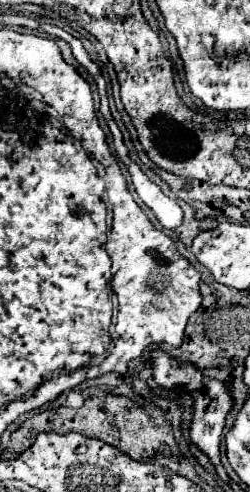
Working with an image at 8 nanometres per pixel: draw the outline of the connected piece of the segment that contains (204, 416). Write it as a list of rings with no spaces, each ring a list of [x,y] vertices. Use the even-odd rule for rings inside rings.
[[[219,379],[205,381],[205,393],[193,391],[195,409],[191,421],[193,443],[219,465],[219,437],[225,427],[225,417],[233,407],[231,387]]]

